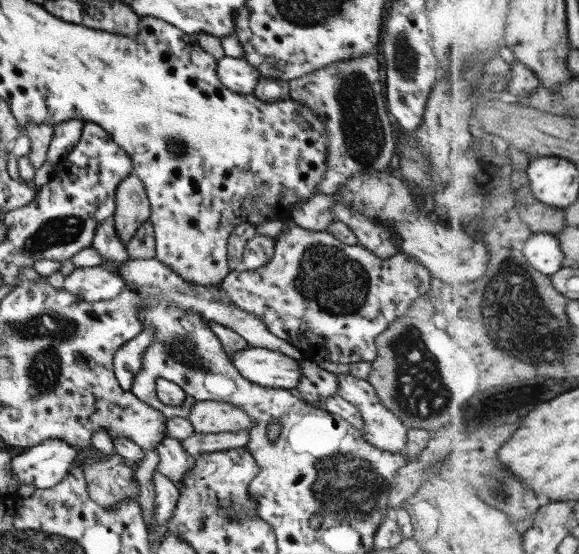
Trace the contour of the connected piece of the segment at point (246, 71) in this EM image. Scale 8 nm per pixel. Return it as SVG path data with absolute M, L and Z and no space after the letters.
M222 56L216 61L217 79L227 89L235 93L251 94L261 76L244 58Z

